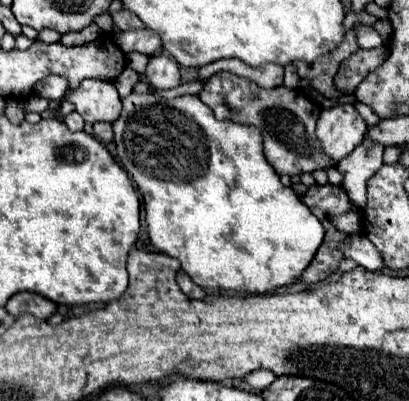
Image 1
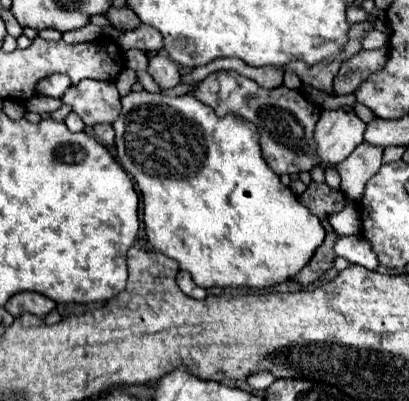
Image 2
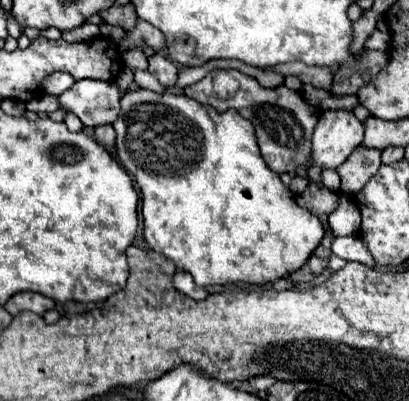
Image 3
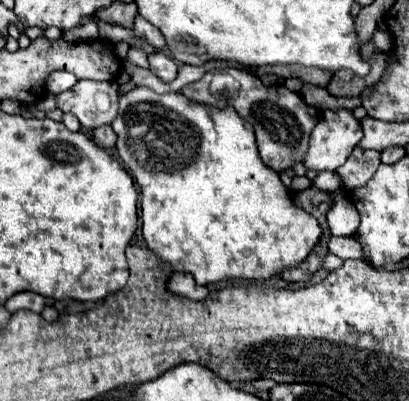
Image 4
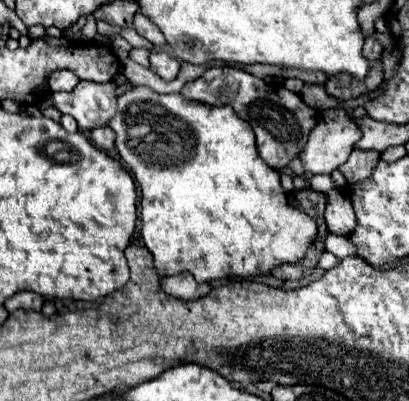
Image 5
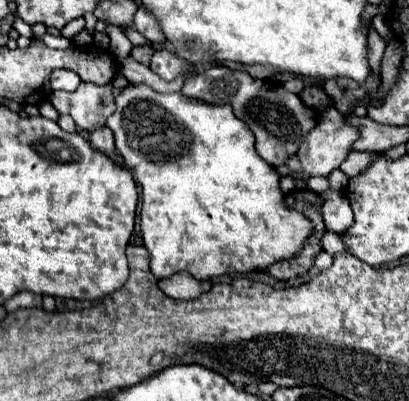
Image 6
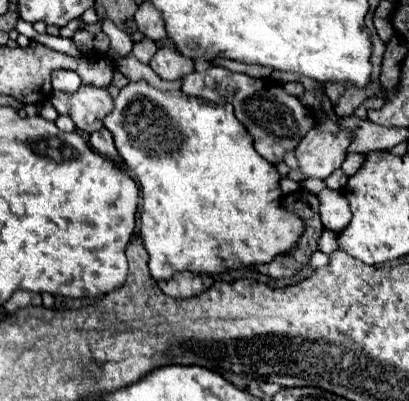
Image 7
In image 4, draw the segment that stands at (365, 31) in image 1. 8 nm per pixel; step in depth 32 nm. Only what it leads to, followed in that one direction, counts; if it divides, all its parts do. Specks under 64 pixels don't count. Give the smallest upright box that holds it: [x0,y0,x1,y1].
[372,32,392,52]

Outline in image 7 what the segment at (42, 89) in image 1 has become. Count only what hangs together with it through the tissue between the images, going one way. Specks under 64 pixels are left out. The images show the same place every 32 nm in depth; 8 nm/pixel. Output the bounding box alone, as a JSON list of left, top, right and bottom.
[52,70,80,92]

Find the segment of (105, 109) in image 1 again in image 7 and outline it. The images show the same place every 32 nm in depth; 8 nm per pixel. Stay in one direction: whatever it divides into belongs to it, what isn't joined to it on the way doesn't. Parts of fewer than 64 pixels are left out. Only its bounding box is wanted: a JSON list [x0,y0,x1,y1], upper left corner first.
[50,84,112,134]

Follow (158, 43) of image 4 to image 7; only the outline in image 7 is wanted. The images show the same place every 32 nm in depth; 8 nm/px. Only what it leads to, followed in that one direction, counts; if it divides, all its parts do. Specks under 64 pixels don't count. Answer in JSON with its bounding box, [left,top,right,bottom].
[136,2,166,42]

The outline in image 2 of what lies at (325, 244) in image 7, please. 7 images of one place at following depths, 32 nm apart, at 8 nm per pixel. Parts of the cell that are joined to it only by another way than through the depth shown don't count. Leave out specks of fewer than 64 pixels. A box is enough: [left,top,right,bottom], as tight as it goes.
[334,234,378,270]

